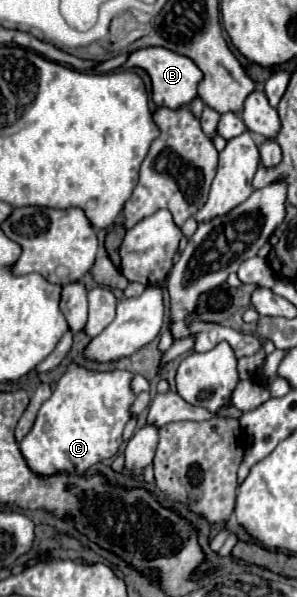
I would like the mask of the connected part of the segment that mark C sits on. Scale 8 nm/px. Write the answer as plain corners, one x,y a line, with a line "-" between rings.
70,365
68,371
60,377
52,397
40,407
30,433
20,443
20,451
30,471
34,471
40,477
52,477
56,473
84,475
90,467
94,467
102,459
114,457
122,445
122,431
124,431
124,425
130,421
130,405
136,397
130,389
132,377
134,375
130,371
118,371
118,369
116,371
88,371
84,367

